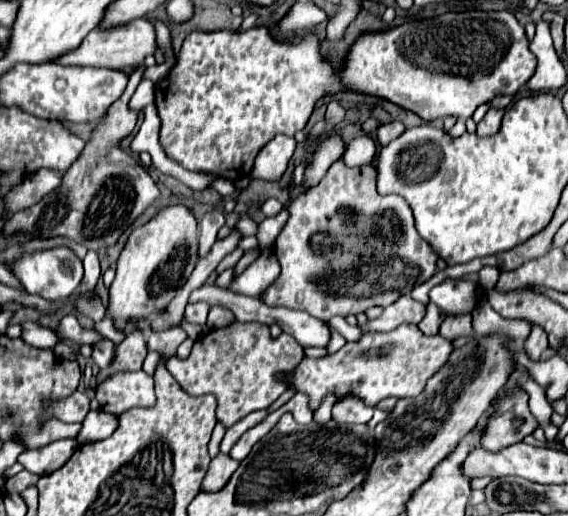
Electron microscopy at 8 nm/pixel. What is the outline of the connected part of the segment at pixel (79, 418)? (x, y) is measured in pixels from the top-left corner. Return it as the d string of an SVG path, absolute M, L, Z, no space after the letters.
M70 395L68 399L54 401L48 405L48 415L58 417L64 423L82 423L90 411L88 395Z

